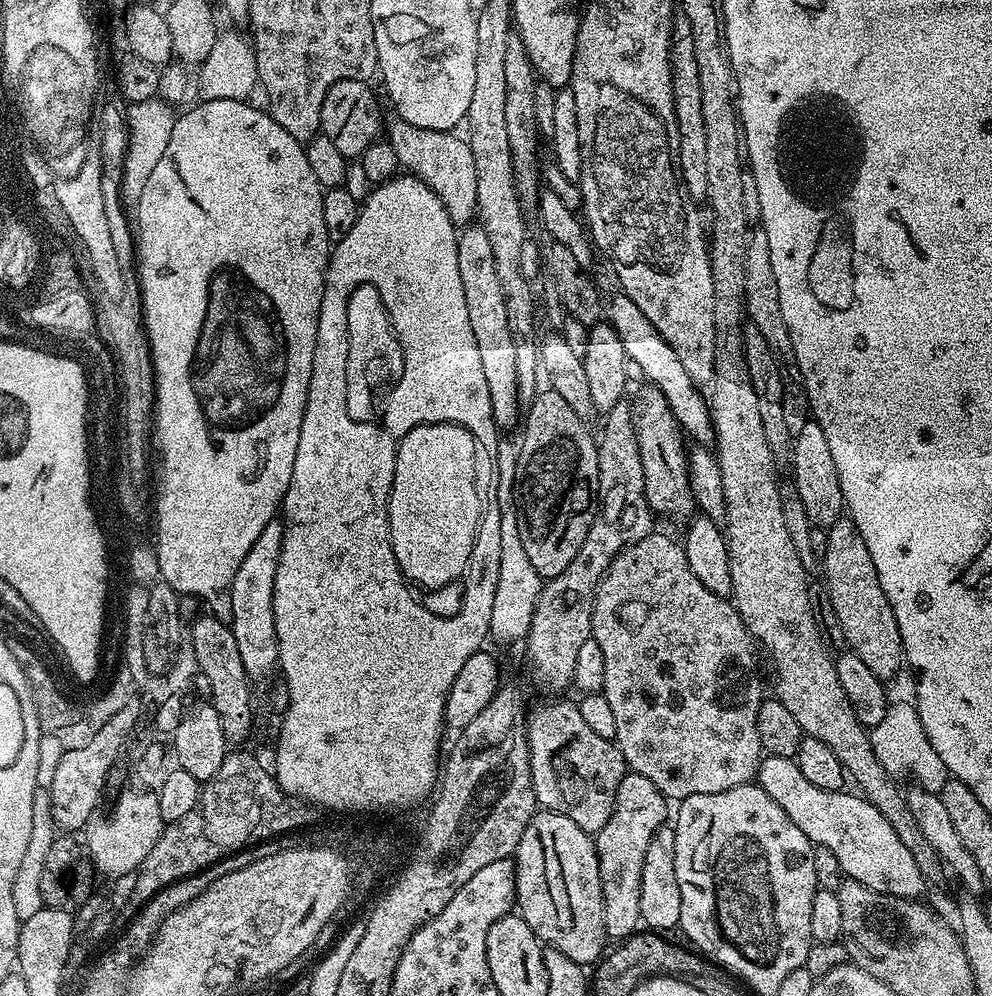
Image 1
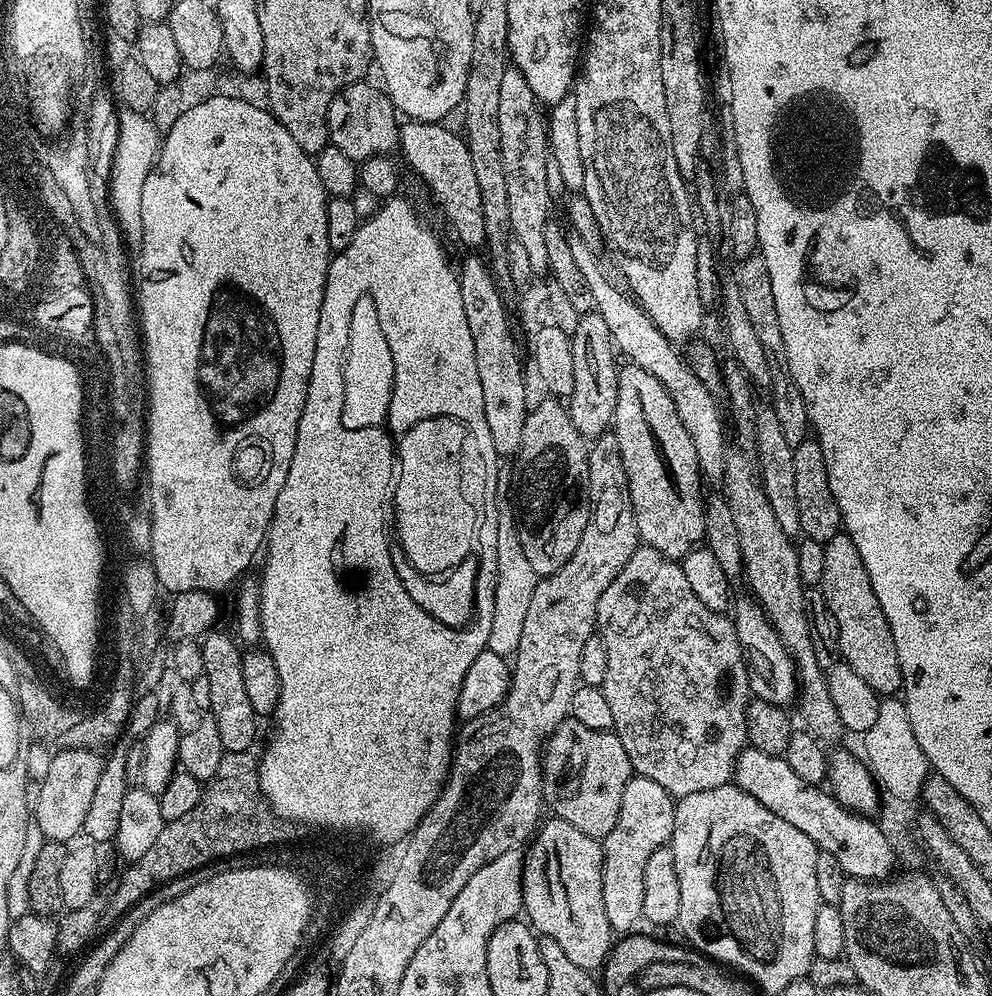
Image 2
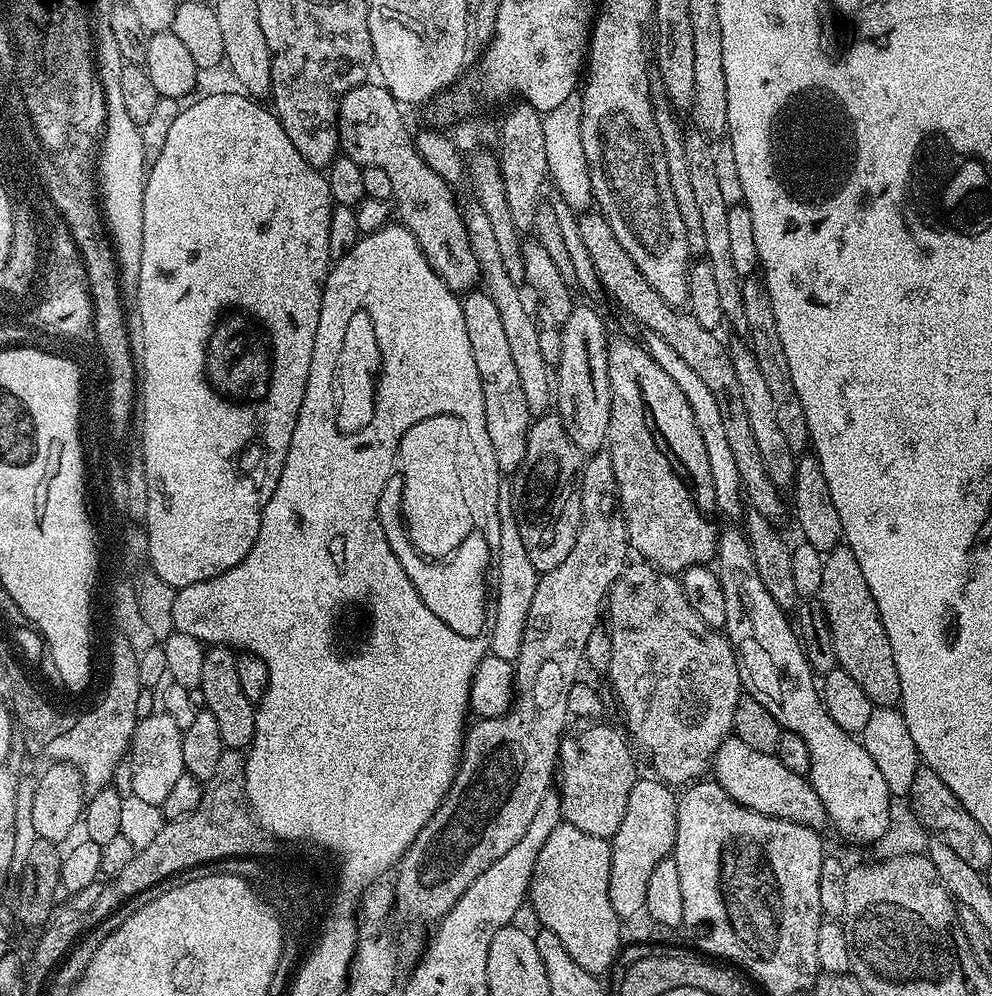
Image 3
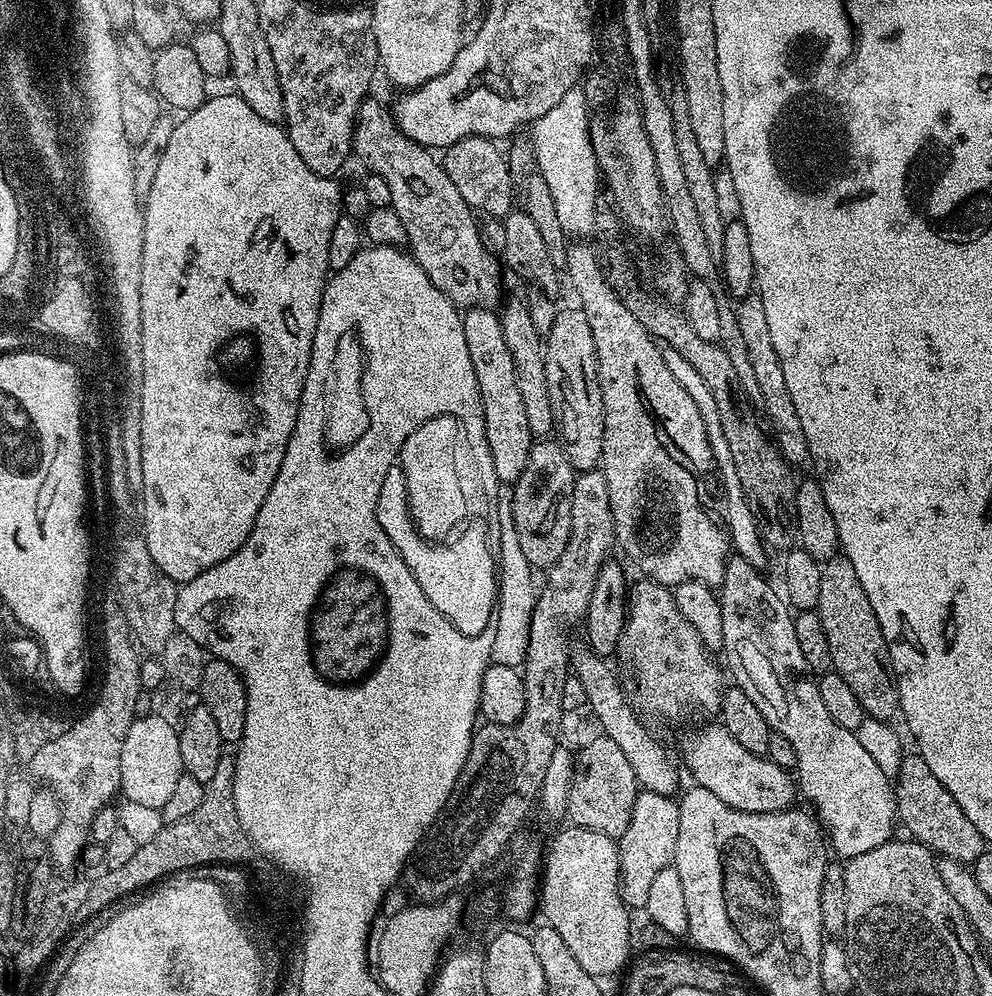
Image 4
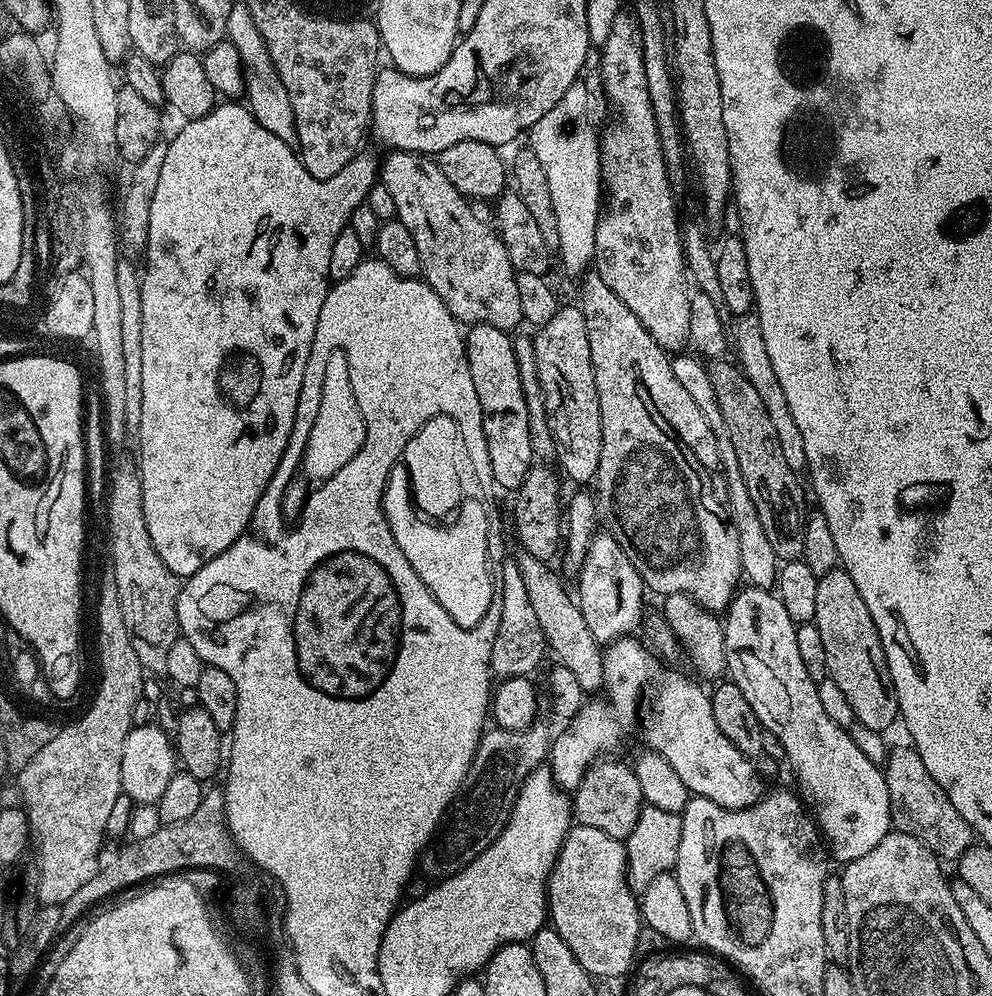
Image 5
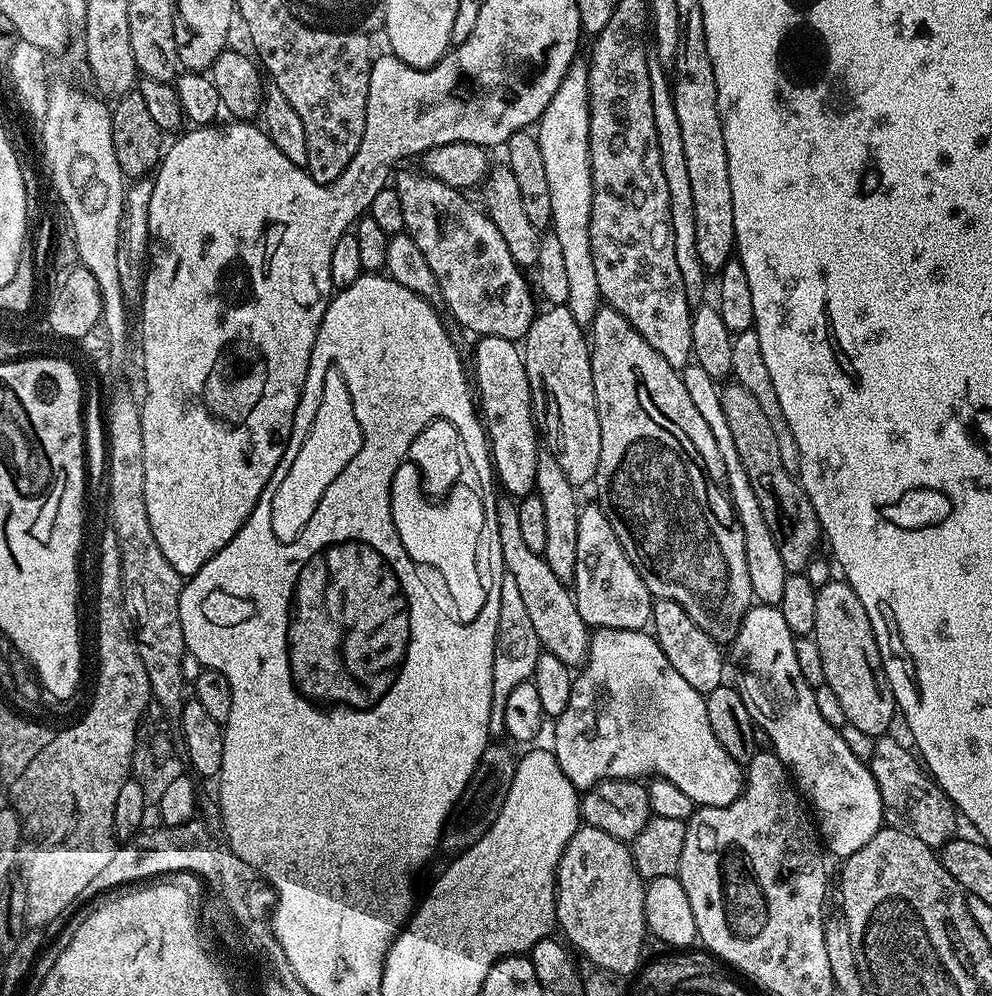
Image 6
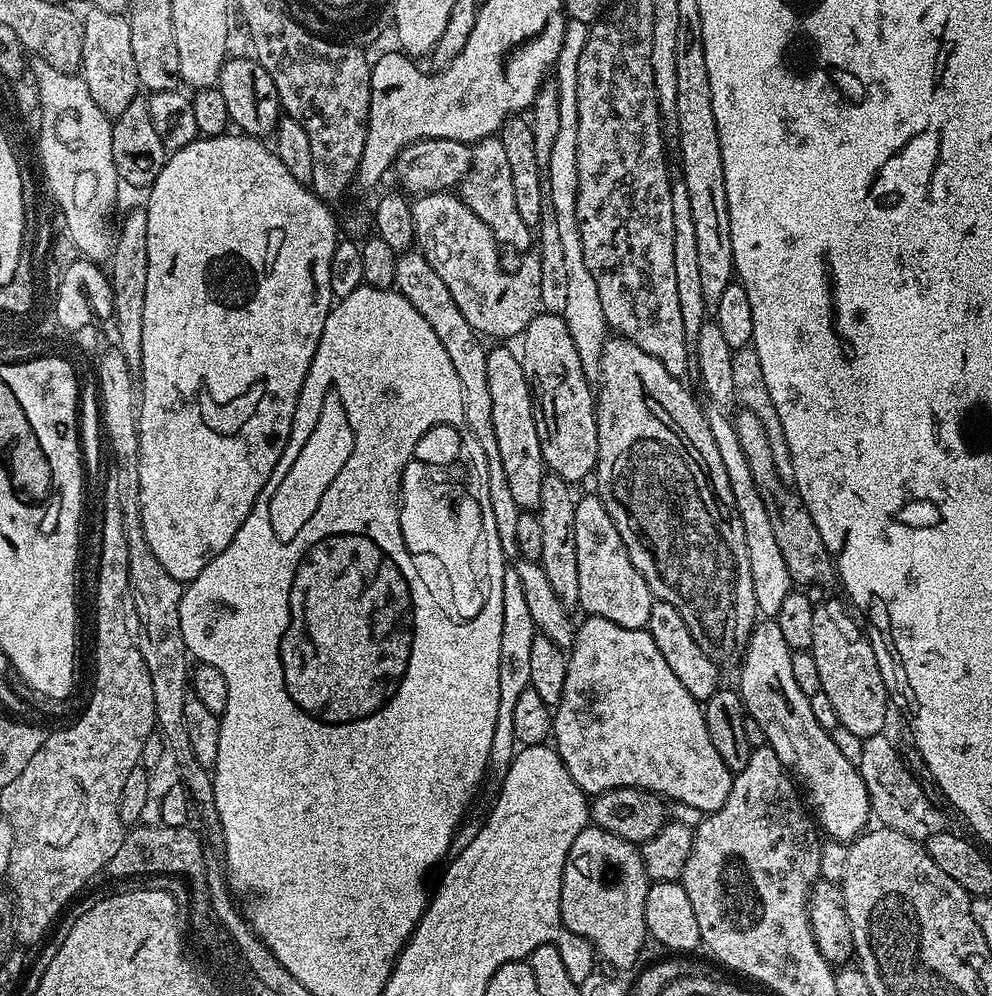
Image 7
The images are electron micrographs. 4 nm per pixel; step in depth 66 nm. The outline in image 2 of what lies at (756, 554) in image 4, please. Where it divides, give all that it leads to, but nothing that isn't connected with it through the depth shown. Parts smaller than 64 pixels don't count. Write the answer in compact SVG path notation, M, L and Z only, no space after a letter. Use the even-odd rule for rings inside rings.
M574 231L568 232L568 241L574 262L578 265L578 271L581 272L582 278L586 278L586 286L590 286L590 294L594 294L595 311L599 312L600 317L606 321L617 353L625 361L642 366L642 370L654 374L658 382L666 386L666 394L674 398L674 410L678 410L678 416L686 426L686 434L690 434L694 442L701 473L709 481L710 479L716 482L723 481L728 453L726 420L725 417L724 420L720 417L720 408L716 405L717 397L710 390L706 390L702 382L698 382L698 374L694 374L681 349L673 341L668 340L666 334L662 334L662 330L658 330L658 326L646 314L646 310L641 308L619 283L612 284L611 278L604 273L604 268L600 265L598 252L590 250L590 247L586 246Z

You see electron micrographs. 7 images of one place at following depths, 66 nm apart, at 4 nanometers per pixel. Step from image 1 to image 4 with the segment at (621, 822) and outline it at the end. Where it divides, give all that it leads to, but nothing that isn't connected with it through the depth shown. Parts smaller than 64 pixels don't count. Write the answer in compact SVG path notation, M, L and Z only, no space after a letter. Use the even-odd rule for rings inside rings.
M639 792L634 798L634 810L626 825L626 834L618 841L620 867L620 897L629 910L643 910L650 885L662 870L673 867L678 850L679 803L673 797L653 792Z

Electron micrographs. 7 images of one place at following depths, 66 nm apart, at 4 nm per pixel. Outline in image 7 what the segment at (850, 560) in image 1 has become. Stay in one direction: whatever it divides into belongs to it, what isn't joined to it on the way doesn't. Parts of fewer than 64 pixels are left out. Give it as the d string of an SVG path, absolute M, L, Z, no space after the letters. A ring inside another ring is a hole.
M843 599L840 600L824 600L821 604L819 601L813 607L814 638L810 651L818 666L822 682L820 691L830 698L838 714L840 727L850 730L850 734L858 734L858 738L864 741L884 732L890 697L886 682L882 682L882 670L878 670L874 646L868 641L861 621L859 624L851 616L853 613L849 605Z

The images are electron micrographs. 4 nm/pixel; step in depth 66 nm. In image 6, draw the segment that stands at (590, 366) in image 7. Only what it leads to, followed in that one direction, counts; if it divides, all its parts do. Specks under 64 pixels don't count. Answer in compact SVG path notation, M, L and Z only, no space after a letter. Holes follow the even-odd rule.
M583 59L572 61L562 78L550 106L541 114L534 135L542 150L546 179L550 189L550 214L552 215L551 231L558 236L562 244L563 262L567 269L569 298L567 301L574 322L581 326L591 325L594 314L602 307L598 278L594 274L594 258L590 254L590 206L592 205L592 171L590 170L590 108L588 106L588 65Z

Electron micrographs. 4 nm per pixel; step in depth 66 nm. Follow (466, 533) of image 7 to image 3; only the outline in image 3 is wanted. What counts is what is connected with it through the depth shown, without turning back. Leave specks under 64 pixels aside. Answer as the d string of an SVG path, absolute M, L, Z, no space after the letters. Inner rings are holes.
M393 474L386 482L386 486L382 486L382 494L378 498L378 522L382 526L382 534L386 534L386 542L390 542L390 550L394 550L398 562L402 562L406 578L410 578L422 602L426 602L426 610L437 615L456 634L463 637L481 635L488 622L484 603L487 600L489 603L490 600L490 565L494 560L493 549L488 547L487 535L483 531L473 530L447 558L436 559L420 555L410 542L404 525L403 485L404 479L399 474Z

